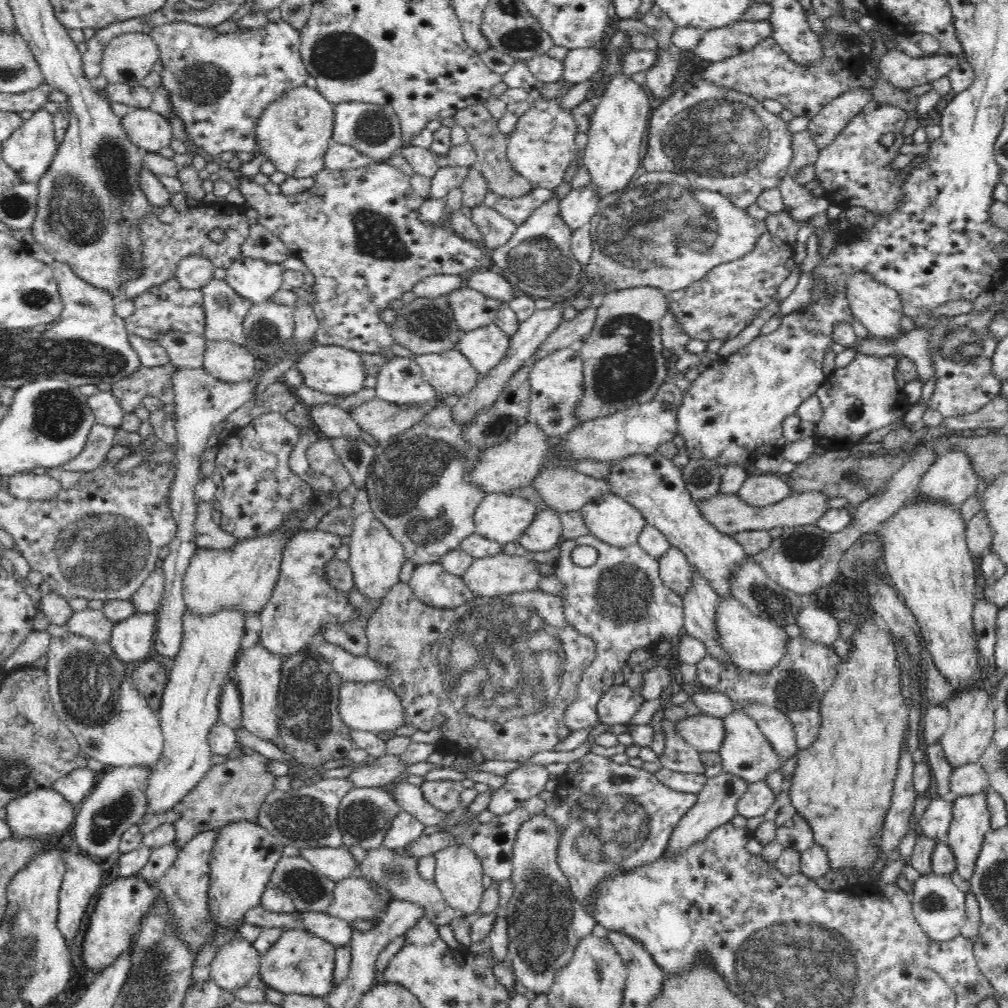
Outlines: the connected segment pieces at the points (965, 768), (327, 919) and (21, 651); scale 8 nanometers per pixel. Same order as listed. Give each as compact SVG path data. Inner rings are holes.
M980 762L962 764L952 770L950 776L950 800L958 797L987 793L990 790L988 775Z
M314 910L298 911L298 928L306 929L307 932L318 938L330 942L336 948L351 944L352 926L341 918L330 916L327 912Z
M32 631L16 652L4 662L5 672L12 672L23 667L34 667L34 662L46 656L50 648L51 635L48 631Z

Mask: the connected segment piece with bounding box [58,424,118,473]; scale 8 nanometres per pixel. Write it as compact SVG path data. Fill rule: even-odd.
M92 426L84 450L74 460L58 466L67 471L94 471L106 460L110 448L114 445L114 434L118 428Z

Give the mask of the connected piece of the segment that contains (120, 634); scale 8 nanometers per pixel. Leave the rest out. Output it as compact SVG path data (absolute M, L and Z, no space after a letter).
M136 613L112 628L110 647L115 656L129 666L153 656L153 640L157 614Z

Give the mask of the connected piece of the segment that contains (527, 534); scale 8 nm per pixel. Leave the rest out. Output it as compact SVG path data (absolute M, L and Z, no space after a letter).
M550 507L540 508L532 523L522 533L519 543L531 552L548 552L562 541L562 525L559 513Z

